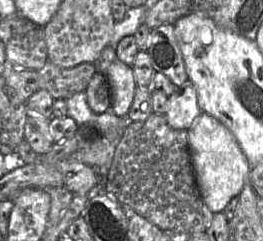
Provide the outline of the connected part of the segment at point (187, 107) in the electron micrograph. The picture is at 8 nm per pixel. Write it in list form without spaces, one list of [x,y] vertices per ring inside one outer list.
[[[189,80],[168,97],[165,116],[173,129],[189,130],[201,113],[196,88]]]

